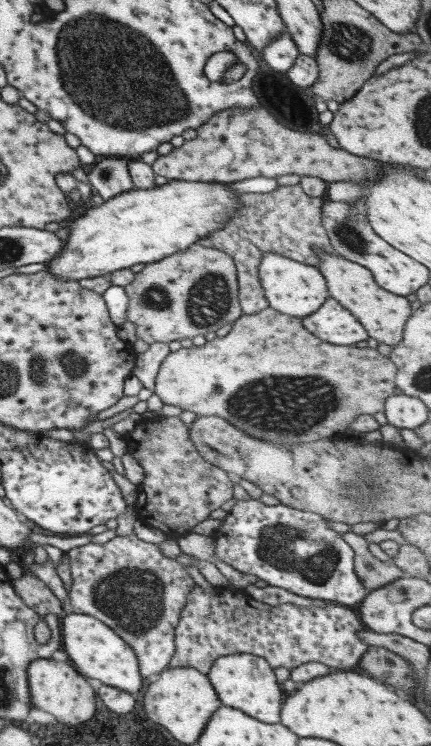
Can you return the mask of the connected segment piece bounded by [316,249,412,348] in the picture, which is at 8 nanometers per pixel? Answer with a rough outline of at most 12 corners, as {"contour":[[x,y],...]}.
{"contour":[[319,249],[328,296],[392,348],[412,311],[370,270]]}

